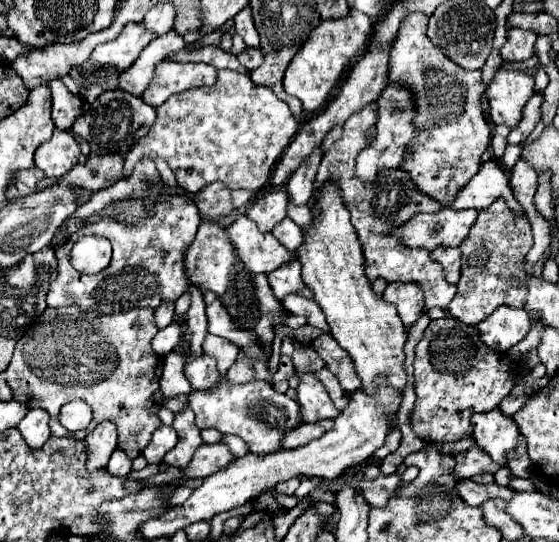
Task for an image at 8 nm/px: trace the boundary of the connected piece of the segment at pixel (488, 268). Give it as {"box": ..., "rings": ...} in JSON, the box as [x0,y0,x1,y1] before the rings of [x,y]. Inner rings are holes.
{"box":[450,199,532,325],"rings":[[[504,199],[494,201],[486,211],[478,211],[478,219],[470,229],[470,235],[460,243],[462,267],[458,281],[458,295],[450,303],[450,313],[466,325],[478,325],[482,319],[492,315],[500,305],[520,309],[526,301],[526,287],[514,287],[510,277],[528,279],[524,271],[526,255],[532,249],[532,227],[526,213],[514,213]],[[506,223],[514,223],[512,227]]]}

